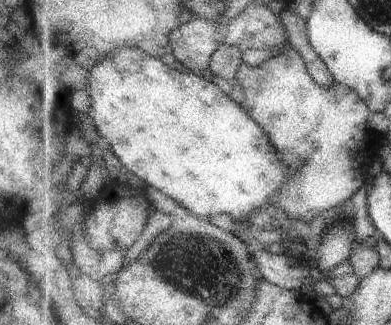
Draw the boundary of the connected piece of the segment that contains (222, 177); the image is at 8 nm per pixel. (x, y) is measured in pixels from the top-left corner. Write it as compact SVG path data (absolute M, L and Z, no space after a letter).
M123 47L111 56L109 61L103 66L99 66L97 74L92 72L88 74L90 84L87 89L90 91L92 106L89 110L90 116L93 118L99 136L102 142L105 142L113 149L116 156L122 161L126 168L136 174L141 180L144 180L149 186L158 188L167 196L173 198L179 205L188 208L197 216L204 219L213 218L215 216L230 216L236 225L247 225L249 216L253 214L253 210L263 208L265 204L271 204L272 199L279 194L279 190L283 190L283 186L287 186L287 178L291 174L287 174L287 166L283 162L283 154L279 154L279 148L273 146L271 138L267 136L267 132L255 122L255 118L243 108L242 104L238 104L227 92L224 92L215 82L207 80L202 74L181 72L181 69L171 68L169 64L165 64L163 60L156 56L147 54L145 50L140 48Z

